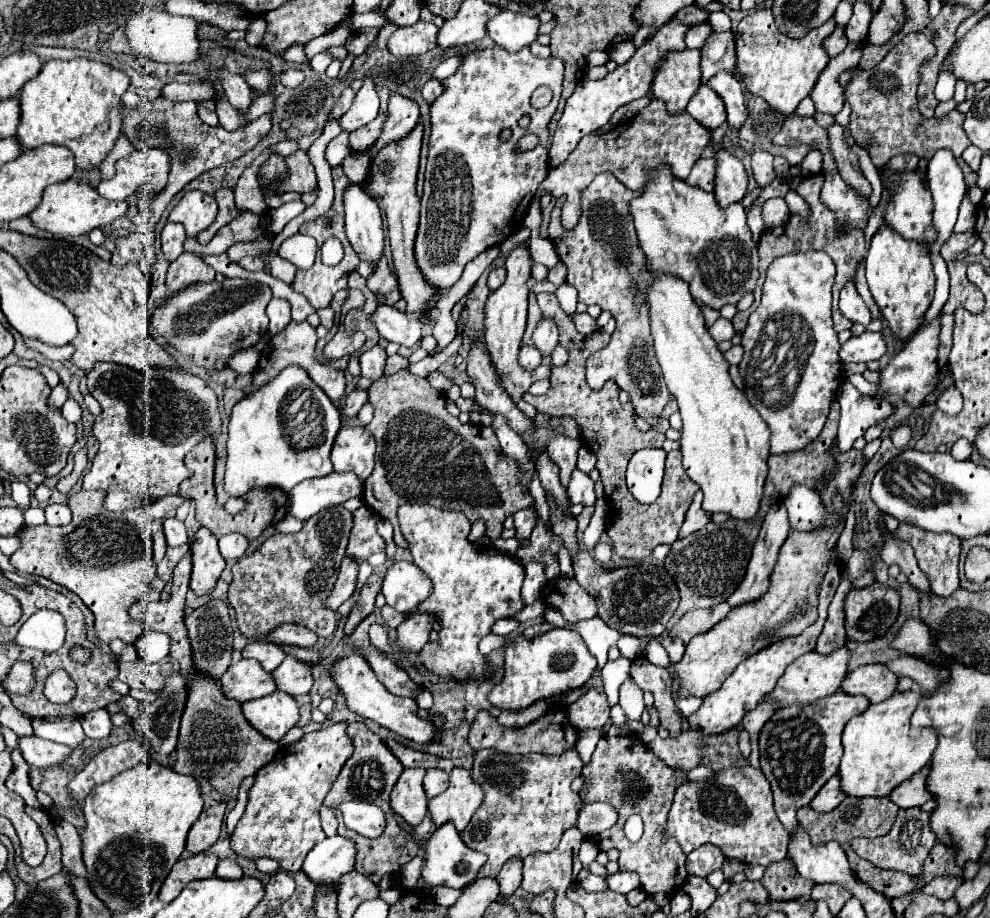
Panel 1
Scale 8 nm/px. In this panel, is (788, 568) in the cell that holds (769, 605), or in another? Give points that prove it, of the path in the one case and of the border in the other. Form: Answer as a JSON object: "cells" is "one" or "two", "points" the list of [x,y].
{"cells":"one","points":[[783,589]]}

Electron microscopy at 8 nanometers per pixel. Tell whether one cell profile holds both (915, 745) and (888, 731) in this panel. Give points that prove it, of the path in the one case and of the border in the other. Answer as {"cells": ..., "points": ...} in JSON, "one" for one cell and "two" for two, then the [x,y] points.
{"cells":"one","points":[[901,743]]}

